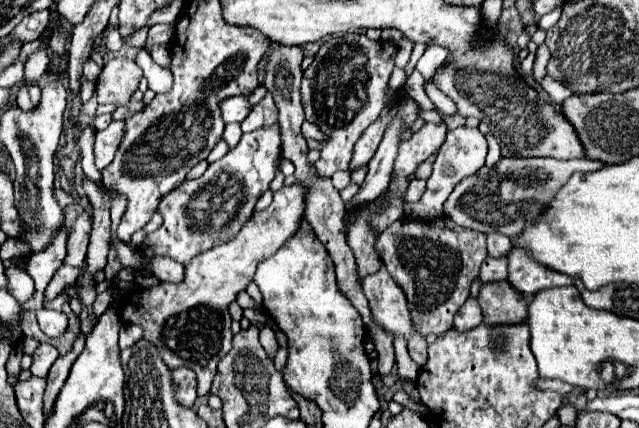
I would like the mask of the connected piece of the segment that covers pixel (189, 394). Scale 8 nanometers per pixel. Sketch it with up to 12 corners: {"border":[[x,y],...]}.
{"border":[[188,368],[172,372],[176,402],[192,408],[196,374]]}

